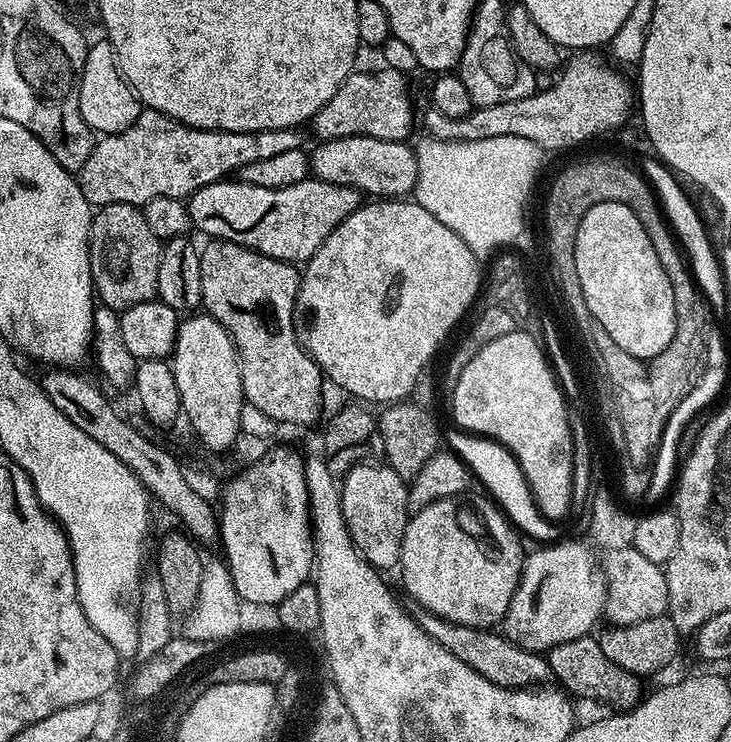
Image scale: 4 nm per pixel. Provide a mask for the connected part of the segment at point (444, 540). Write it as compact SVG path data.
M455 499L439 500L430 502L430 506L411 513L406 534L402 538L402 554L399 562L399 567L404 568L404 588L417 600L415 603L419 607L438 614L438 618L446 618L462 626L491 629L499 625L504 615L508 613L510 598L514 598L514 590L520 581L520 571L524 568L526 552L525 549L520 549L520 544L516 541L517 533L507 523L497 526L496 548L487 552L463 528L465 525L458 515L458 508L456 512L456 504Z

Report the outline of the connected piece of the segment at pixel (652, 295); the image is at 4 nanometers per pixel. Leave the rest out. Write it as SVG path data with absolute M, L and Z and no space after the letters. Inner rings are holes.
M598 202L586 210L574 242L574 266L580 273L582 291L588 292L589 314L622 350L649 360L670 346L675 330L673 287L630 206Z

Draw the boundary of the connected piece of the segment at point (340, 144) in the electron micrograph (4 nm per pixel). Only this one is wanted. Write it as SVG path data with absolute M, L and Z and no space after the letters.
M351 136L326 140L315 146L317 148L310 152L310 172L315 179L338 186L350 186L368 198L404 198L415 189L418 162L415 151L407 148L407 143Z

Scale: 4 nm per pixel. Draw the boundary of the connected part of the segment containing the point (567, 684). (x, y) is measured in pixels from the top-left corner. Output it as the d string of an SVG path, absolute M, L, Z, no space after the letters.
M595 635L574 638L574 642L562 642L562 646L554 646L548 651L546 659L551 679L573 697L581 696L584 700L609 704L612 707L609 709L617 713L625 713L636 707L642 699L641 677L622 670L622 666L614 666L614 662L610 662L606 654L602 654L602 646Z

